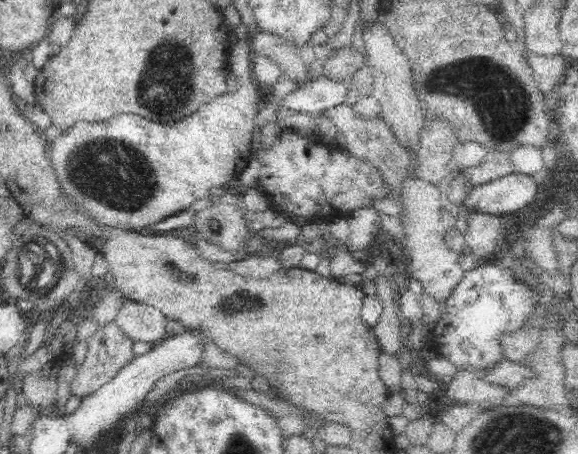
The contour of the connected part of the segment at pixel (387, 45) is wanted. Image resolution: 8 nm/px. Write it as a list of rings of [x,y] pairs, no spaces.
[[[375,17],[373,21],[363,23],[363,35],[361,36],[363,36],[363,44],[365,44],[367,63],[374,78],[372,96],[376,97],[382,105],[381,116],[387,125],[393,129],[395,137],[407,149],[417,149],[417,143],[419,143],[417,135],[421,131],[423,113],[421,113],[421,102],[414,86],[412,62],[395,43],[393,36],[378,20],[378,17]]]

